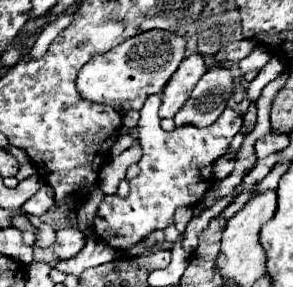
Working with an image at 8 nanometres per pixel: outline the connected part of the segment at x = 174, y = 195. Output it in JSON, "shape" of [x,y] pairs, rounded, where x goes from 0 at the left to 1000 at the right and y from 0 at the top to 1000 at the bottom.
{"shape":[[[560,317],[512,331],[478,380],[478,505],[485,554],[471,561],[478,610],[444,631],[444,672],[430,686],[362,679],[321,756],[321,812],[403,875],[437,875],[464,847],[491,840],[519,805],[560,798],[587,777],[594,735],[608,721],[669,714],[689,672],[724,645],[724,568],[765,540],[792,477],[826,443],[826,408],[771,373],[758,401],[717,443],[601,443],[567,463],[546,443],[539,380]]]}

